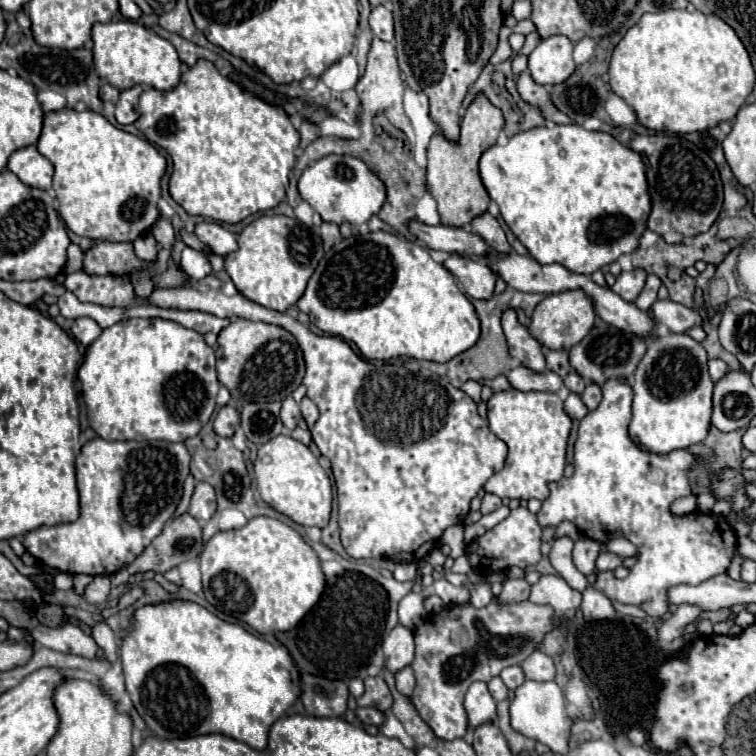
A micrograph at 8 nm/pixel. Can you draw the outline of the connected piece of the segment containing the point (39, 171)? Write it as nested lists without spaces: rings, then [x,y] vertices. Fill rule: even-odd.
[[[37,146],[15,150],[9,156],[7,168],[27,186],[49,190],[53,178],[53,164],[37,152]]]

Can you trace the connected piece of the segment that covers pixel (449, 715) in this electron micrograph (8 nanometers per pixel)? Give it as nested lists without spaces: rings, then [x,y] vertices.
[[[493,598],[493,602],[481,610],[473,608],[471,604],[453,604],[453,606],[447,606],[439,614],[427,616],[425,622],[413,632],[415,634],[415,660],[411,668],[415,672],[417,686],[413,690],[411,702],[417,714],[423,718],[425,724],[429,724],[429,728],[433,730],[437,738],[441,740],[463,738],[467,732],[467,714],[463,710],[463,696],[467,688],[477,680],[489,682],[491,678],[499,676],[499,672],[507,666],[521,664],[541,642],[545,632],[549,632],[551,628],[553,628],[553,610],[549,606],[531,604],[529,600],[501,606]]]

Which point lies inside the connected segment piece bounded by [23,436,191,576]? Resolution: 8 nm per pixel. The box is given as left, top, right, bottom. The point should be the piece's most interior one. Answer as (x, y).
(128, 490)

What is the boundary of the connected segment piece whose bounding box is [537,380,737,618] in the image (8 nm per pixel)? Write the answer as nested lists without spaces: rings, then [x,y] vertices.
[[[607,380],[603,384],[603,400],[599,408],[589,412],[579,424],[579,436],[575,442],[573,458],[573,476],[549,484],[551,494],[547,500],[543,500],[543,506],[537,512],[537,520],[541,528],[557,528],[563,520],[569,520],[579,528],[579,532],[597,542],[609,542],[617,536],[627,538],[637,548],[637,564],[629,570],[629,576],[623,580],[617,580],[613,571],[605,571],[595,582],[595,587],[615,602],[641,606],[649,616],[661,618],[665,614],[665,588],[671,588],[675,584],[701,584],[711,576],[723,574],[729,568],[731,560],[737,556],[737,536],[733,526],[713,512],[703,514],[695,510],[683,516],[671,512],[671,504],[675,500],[693,494],[693,484],[687,472],[699,458],[687,450],[673,450],[661,456],[639,448],[627,432],[631,422],[631,400],[633,390],[627,382]]]

